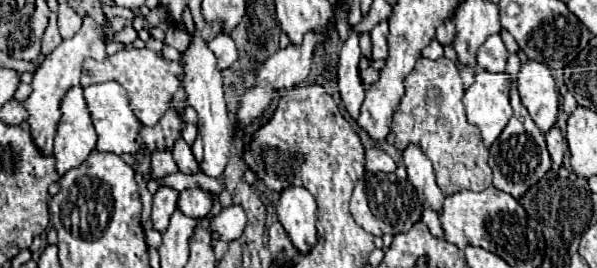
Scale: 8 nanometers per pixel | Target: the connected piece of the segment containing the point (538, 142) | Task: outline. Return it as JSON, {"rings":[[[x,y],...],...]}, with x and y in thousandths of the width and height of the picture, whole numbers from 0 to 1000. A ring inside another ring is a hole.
{"rings":[[[853,201],[846,269],[853,276],[853,299],[856,299],[853,366],[856,366],[856,396],[859,396],[859,433],[856,433],[853,463],[846,470],[846,485],[839,493],[839,507],[819,552],[819,619],[826,634],[826,694],[856,724],[859,739],[873,739],[923,627],[923,590],[920,590],[916,545],[913,545],[913,500],[896,470],[896,455],[889,455],[889,433],[886,433],[883,403],[873,388],[873,366],[869,366],[869,343],[866,343],[869,246],[873,246],[869,209]],[[859,269],[863,269],[863,284],[856,284]]]}

